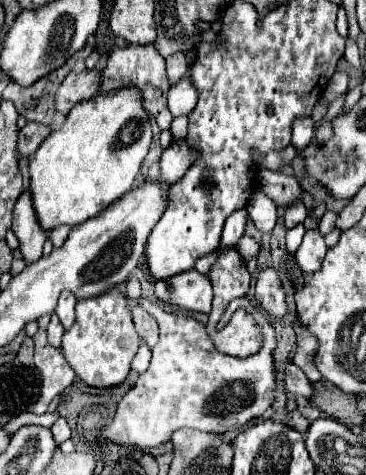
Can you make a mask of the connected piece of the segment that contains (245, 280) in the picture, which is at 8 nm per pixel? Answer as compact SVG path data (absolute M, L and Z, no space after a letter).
M226 250L220 256L220 260L212 266L208 278L212 280L212 286L214 286L214 306L212 306L206 328L210 330L210 336L214 336L216 324L220 322L222 314L226 312L226 306L234 298L242 298L248 292L250 274L238 250Z

